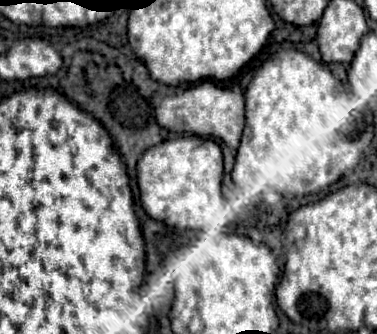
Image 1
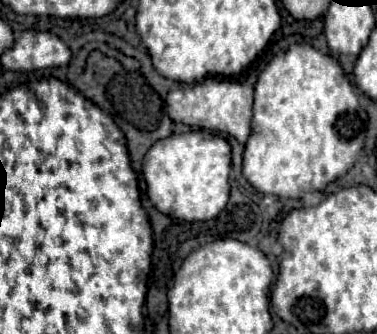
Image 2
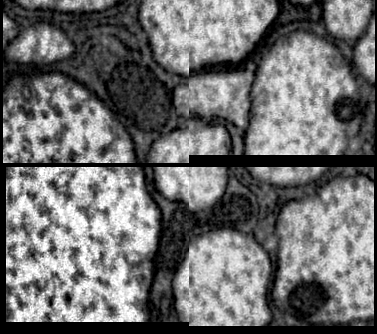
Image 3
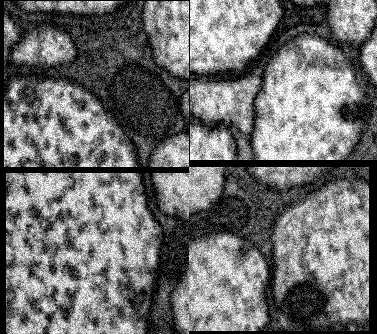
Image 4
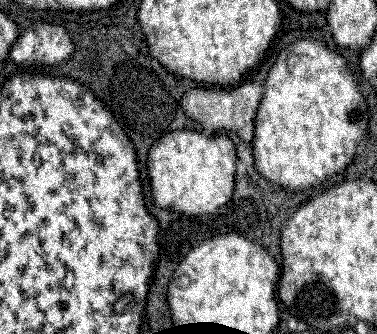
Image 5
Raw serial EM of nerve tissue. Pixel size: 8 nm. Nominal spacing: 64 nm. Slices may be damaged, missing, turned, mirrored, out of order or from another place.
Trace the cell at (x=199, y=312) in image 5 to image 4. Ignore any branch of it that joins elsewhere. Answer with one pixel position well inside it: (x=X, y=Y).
(x=214, y=297)

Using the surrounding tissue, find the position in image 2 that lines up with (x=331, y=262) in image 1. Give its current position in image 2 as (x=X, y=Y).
(x=325, y=267)

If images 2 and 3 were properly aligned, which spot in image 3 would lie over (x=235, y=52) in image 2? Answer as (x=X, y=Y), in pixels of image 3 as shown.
(x=232, y=39)

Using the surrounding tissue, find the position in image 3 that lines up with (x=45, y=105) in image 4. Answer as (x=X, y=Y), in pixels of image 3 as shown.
(x=44, y=100)

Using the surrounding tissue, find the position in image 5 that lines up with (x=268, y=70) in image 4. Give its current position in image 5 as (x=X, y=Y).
(x=267, y=78)

